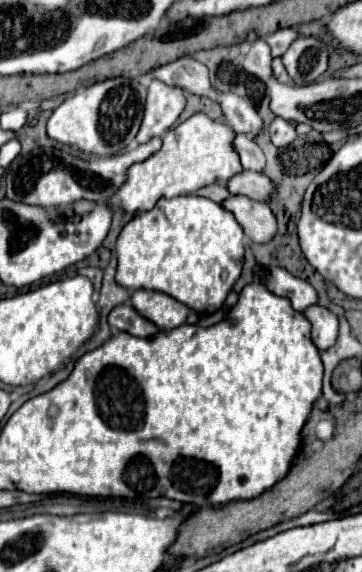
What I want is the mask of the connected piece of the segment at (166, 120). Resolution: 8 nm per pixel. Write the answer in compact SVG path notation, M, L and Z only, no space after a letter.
M153 80L147 92L145 116L137 134L137 142L149 142L153 136L163 136L185 108L185 96L181 88L167 86L161 80Z

